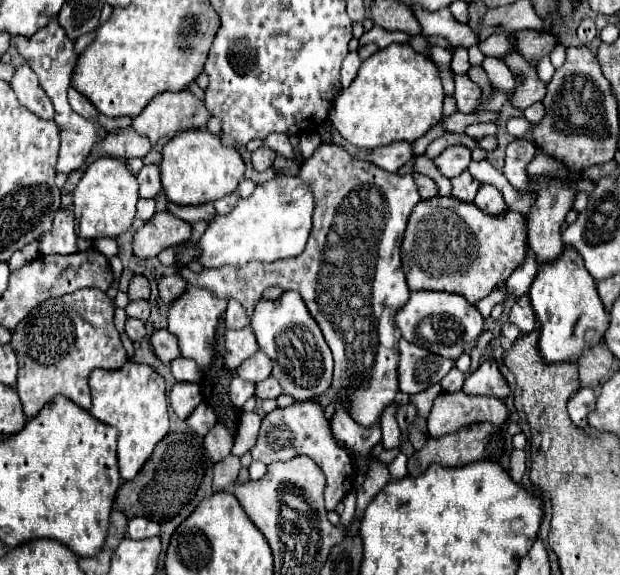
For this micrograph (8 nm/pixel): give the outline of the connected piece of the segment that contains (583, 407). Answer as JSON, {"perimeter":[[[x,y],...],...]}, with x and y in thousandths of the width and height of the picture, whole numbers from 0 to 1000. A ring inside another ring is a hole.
{"perimeter":[[[937,675],[937,678],[918,696],[918,703],[915,703],[915,713],[918,713],[921,730],[924,730],[934,744],[940,744],[940,748],[950,748],[950,744],[947,744],[947,741],[950,741],[947,720],[950,720],[953,713],[960,713],[960,692],[963,692],[960,678],[953,678],[953,675]]]}

